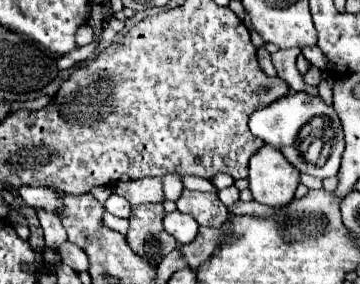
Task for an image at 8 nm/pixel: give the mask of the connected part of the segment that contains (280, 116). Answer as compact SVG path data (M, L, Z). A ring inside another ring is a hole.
M296 92L296 94L288 94L286 98L280 98L278 102L272 102L270 106L266 108L260 108L258 112L254 112L250 116L250 132L260 138L262 142L274 146L276 150L280 150L286 160L296 166L302 174L310 174L310 176L316 176L316 178L330 178L330 176L336 176L338 174L338 166L340 166L340 160L342 160L342 152L344 152L344 138L342 138L342 128L340 128L340 122L338 122L338 116L334 114L334 108L332 106L326 106L320 98L316 96L310 96L306 92ZM312 118L326 118L328 122L332 122L332 130L334 130L334 144L332 144L332 152L330 156L326 158L326 162L322 166L316 166L316 164L308 164L302 160L298 148L296 148L296 140L298 140L298 132L302 126L306 126Z

